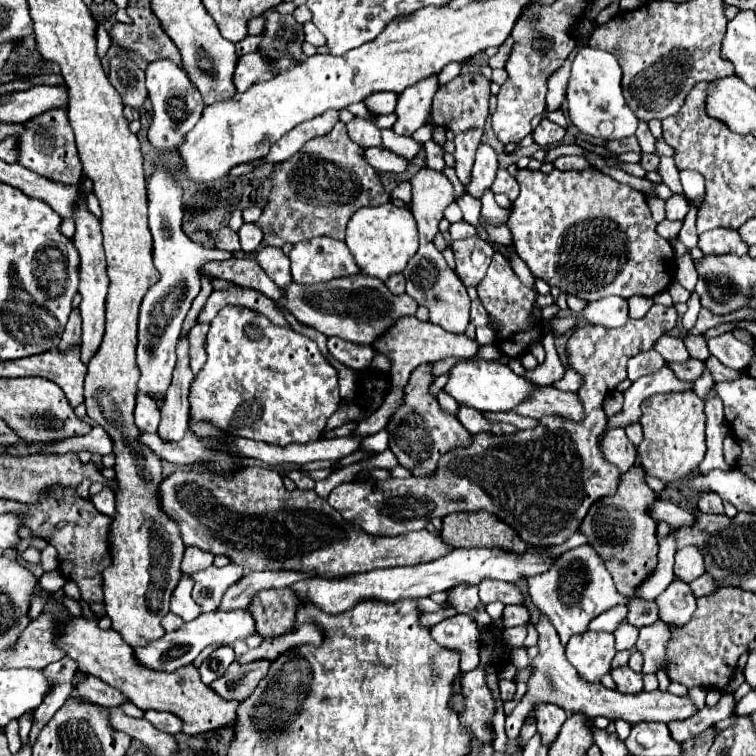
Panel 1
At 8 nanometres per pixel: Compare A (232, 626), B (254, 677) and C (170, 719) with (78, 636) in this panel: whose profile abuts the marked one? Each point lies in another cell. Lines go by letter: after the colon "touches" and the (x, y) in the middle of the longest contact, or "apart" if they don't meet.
A: touches (157, 669)
B: touches (222, 696)
C: touches (168, 711)

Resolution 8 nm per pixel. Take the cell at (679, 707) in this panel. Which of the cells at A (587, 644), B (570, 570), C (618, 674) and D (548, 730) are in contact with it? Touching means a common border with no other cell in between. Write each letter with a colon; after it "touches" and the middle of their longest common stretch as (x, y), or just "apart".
A: touches (575, 669)
B: touches (554, 628)
C: touches (629, 692)
D: touches (551, 704)

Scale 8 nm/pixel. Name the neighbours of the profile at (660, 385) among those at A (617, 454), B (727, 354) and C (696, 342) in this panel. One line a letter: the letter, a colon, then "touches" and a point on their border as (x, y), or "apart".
A: touches (615, 425)
B: apart
C: apart

